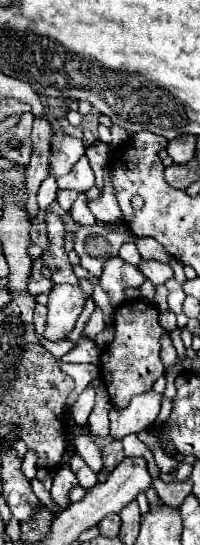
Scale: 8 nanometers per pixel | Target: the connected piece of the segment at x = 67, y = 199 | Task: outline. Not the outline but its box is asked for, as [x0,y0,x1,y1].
[57,189,77,211]

